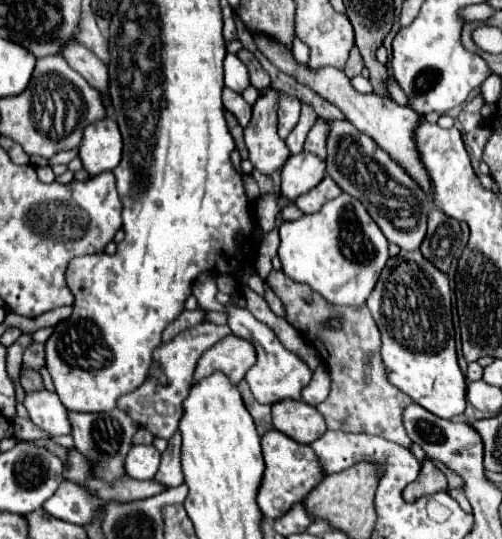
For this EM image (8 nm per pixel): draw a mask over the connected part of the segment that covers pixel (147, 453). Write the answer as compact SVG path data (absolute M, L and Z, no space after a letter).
M132 445L126 457L126 473L132 479L154 479L160 465L160 451L154 445Z

